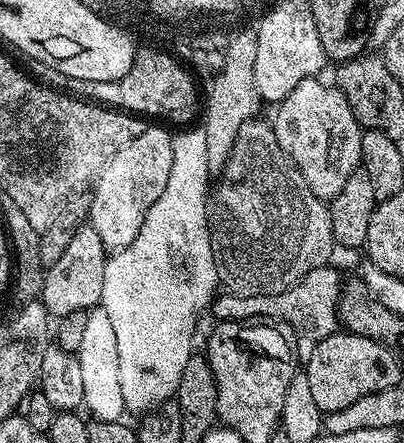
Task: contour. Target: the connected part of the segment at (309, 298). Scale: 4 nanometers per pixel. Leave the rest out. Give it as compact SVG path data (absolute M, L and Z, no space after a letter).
M332 264L315 267L315 271L307 271L307 275L303 275L303 279L299 279L299 283L295 283L291 287L287 287L287 291L279 291L275 295L236 297L235 294L228 291L222 292L212 302L211 313L217 316L218 322L243 321L249 323L254 319L268 319L270 322L288 327L298 338L306 337L309 343L322 341L332 333L338 332L339 329L343 277L340 277L333 268Z

